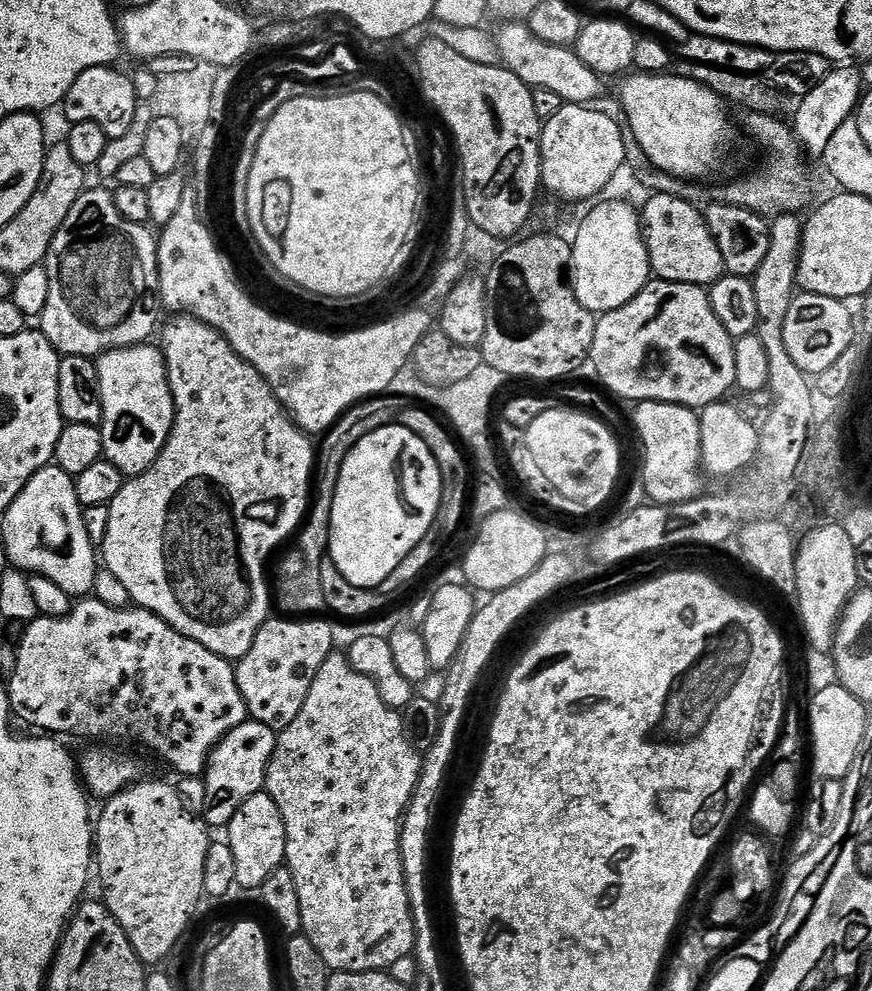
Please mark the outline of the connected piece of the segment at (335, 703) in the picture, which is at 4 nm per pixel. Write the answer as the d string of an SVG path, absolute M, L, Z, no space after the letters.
M333 654L322 662L322 670L318 670L318 678L314 678L314 686L310 686L310 694L306 694L306 702L283 732L276 738L276 749L268 763L268 773L264 786L270 798L282 810L282 822L286 826L286 867L294 874L294 886L298 886L298 902L302 902L303 935L314 942L318 954L326 962L332 972L342 970L388 970L398 958L413 955L416 947L416 923L412 917L412 903L408 897L408 887L404 881L404 867L400 853L400 826L404 822L404 811L412 801L416 783L422 767L421 753L406 738L403 715L397 709L384 704L382 694L378 694L378 686L366 678L366 674L358 674L354 666L350 666L347 655Z

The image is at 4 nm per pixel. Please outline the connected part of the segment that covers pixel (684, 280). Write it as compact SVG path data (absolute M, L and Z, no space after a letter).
M649 195L642 207L644 245L650 258L653 273L659 279L679 284L711 286L725 275L718 242L710 234L703 211L677 196Z

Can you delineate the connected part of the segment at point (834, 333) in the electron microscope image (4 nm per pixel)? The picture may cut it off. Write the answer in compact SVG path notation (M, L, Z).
M813 292L793 295L782 338L790 358L805 374L815 374L834 366L853 347L854 316L848 313L849 305L843 300L826 298Z

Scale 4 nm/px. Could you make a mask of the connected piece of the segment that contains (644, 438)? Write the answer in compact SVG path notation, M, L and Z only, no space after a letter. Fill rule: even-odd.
M641 400L632 420L644 447L644 492L653 505L682 504L701 495L700 418L691 408Z

